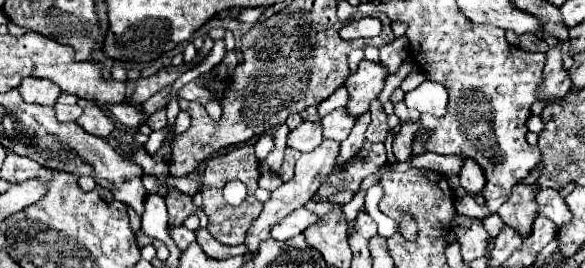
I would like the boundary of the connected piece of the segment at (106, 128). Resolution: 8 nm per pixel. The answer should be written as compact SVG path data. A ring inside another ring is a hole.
M79 99L77 101L81 107L83 107L83 115L77 119L77 123L91 135L97 135L97 137L107 137L111 131L113 131L113 121L109 115L105 115L101 111L99 105L95 103L89 103L85 99Z

